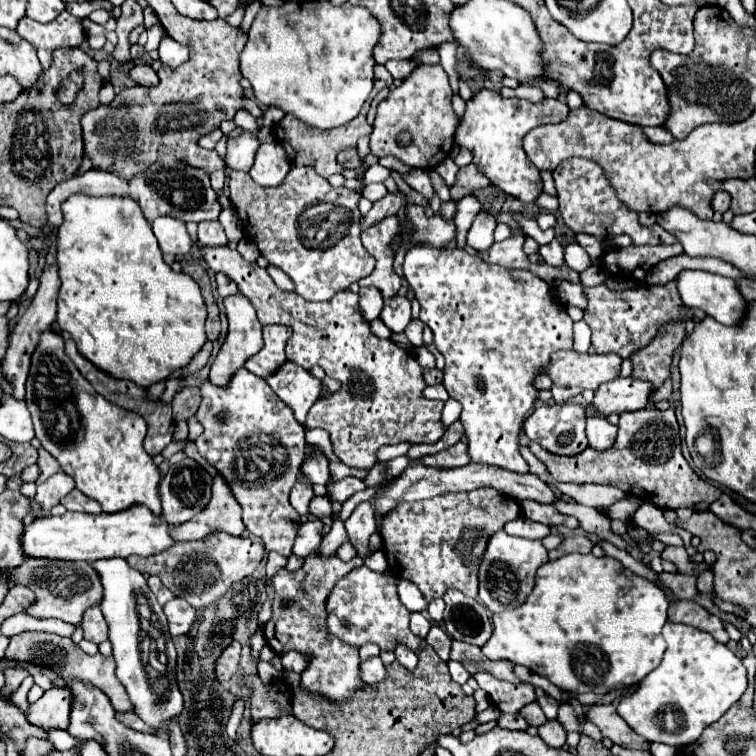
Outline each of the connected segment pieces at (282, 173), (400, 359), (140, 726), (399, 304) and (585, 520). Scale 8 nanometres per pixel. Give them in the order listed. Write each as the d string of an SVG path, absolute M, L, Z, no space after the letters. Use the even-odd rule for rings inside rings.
M262 143L256 151L254 181L262 187L276 187L290 171L286 151L278 143Z
M228 245L200 247L200 251L212 271L224 273L226 277L230 277L238 285L240 293L250 299L262 325L280 323L280 325L288 325L292 329L292 335L286 343L286 357L290 361L298 363L300 367L320 365L328 377L340 381L340 391L336 391L332 397L328 397L324 401L316 401L312 405L312 409L308 411L308 417L306 417L306 429L312 429L312 427L326 429L330 433L334 453L344 465L356 467L356 469L370 469L370 467L374 467L376 451L382 445L394 445L400 441L424 443L424 439L426 439L426 443L436 443L444 435L444 427L440 423L440 413L442 413L444 403L428 401L422 397L422 389L426 387L426 381L424 381L424 371L418 365L414 353L398 347L392 339L376 337L368 329L370 327L368 321L364 321L364 317L358 311L356 293L352 293L350 289L342 289L326 303L312 303L312 301L302 299L294 291L280 289L270 279L266 269L258 267L258 263L246 261L236 249L228 249Z
M126 711L126 713L116 713L116 719L120 721L120 723L124 723L126 727L130 727L130 729L134 729L134 731L142 731L142 733L152 733L152 729L136 715L136 713L132 713L132 711Z
M394 295L390 299L384 299L384 309L380 319L386 323L388 329L394 333L402 333L410 321L410 301L404 295Z
M562 499L562 503L558 501L556 509L564 515L574 515L586 533L596 533L602 541L608 541L608 543L616 545L618 549L626 549L626 541L610 529L610 519L604 517L598 509L584 507L584 505L576 503L574 499L570 499L570 501Z

